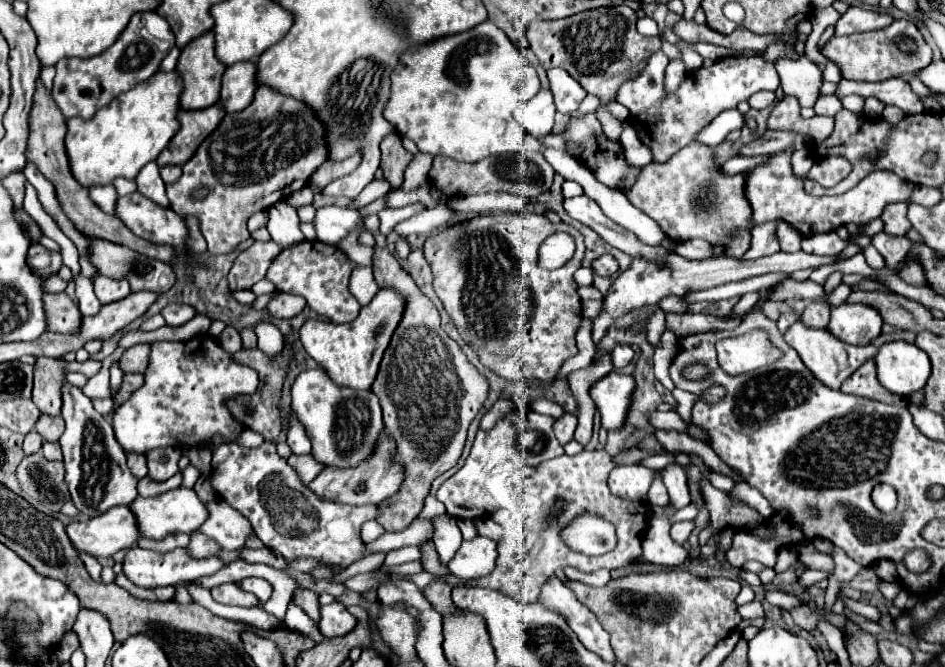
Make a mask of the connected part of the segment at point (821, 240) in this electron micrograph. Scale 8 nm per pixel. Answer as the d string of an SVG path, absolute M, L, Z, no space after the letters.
M835 231L833 233L817 233L817 235L801 241L803 251L813 253L813 255L839 255L847 245L851 245L851 241L841 239Z

